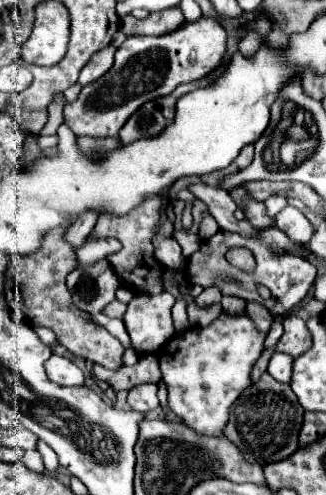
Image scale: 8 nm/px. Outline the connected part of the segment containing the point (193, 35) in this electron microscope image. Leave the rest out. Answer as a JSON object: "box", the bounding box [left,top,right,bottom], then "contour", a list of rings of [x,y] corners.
{"box":[65,17,225,137],"contour":[[[209,17],[163,37],[127,37],[115,53],[115,65],[97,81],[85,85],[75,101],[65,103],[65,125],[75,137],[117,137],[123,123],[143,103],[169,95],[177,85],[197,81],[213,71],[225,53],[225,39],[225,29]]]}

